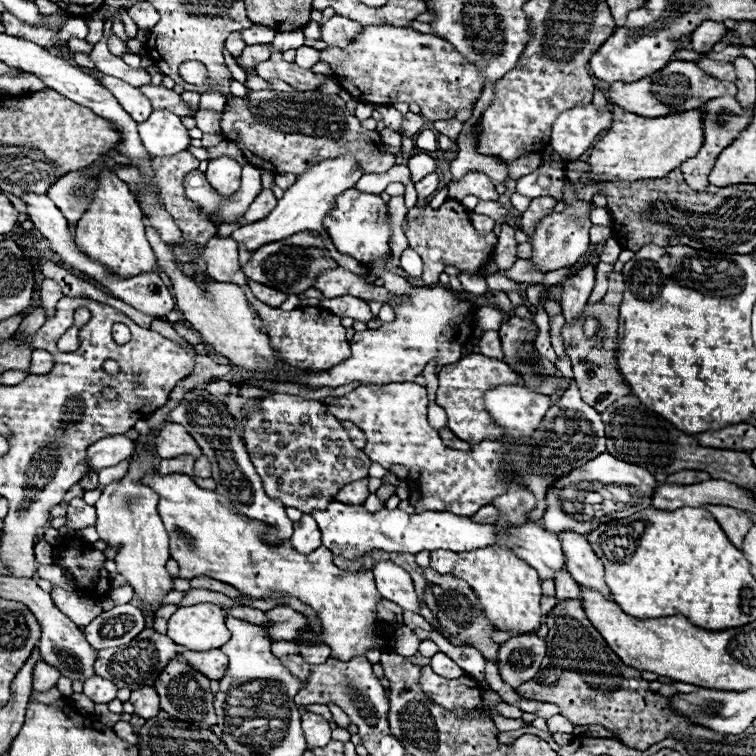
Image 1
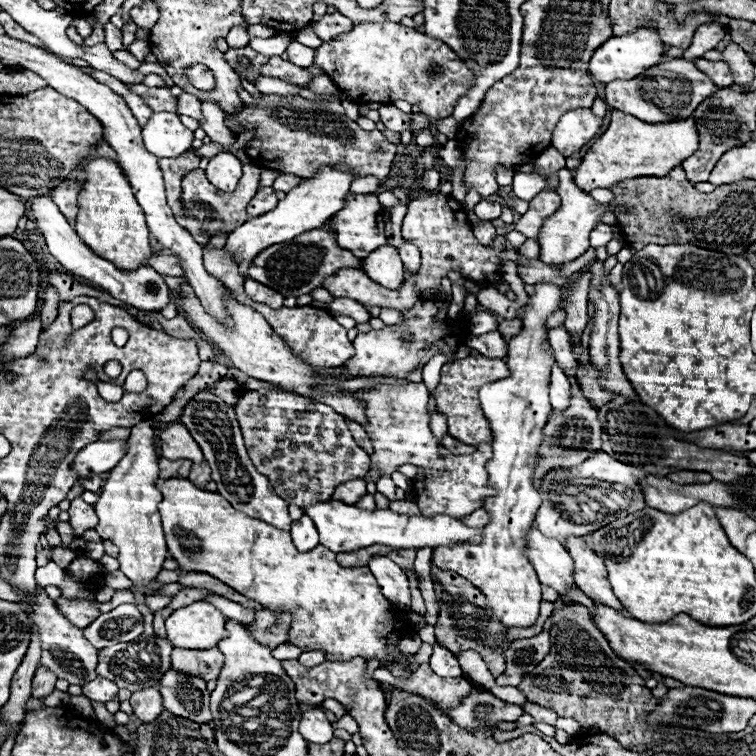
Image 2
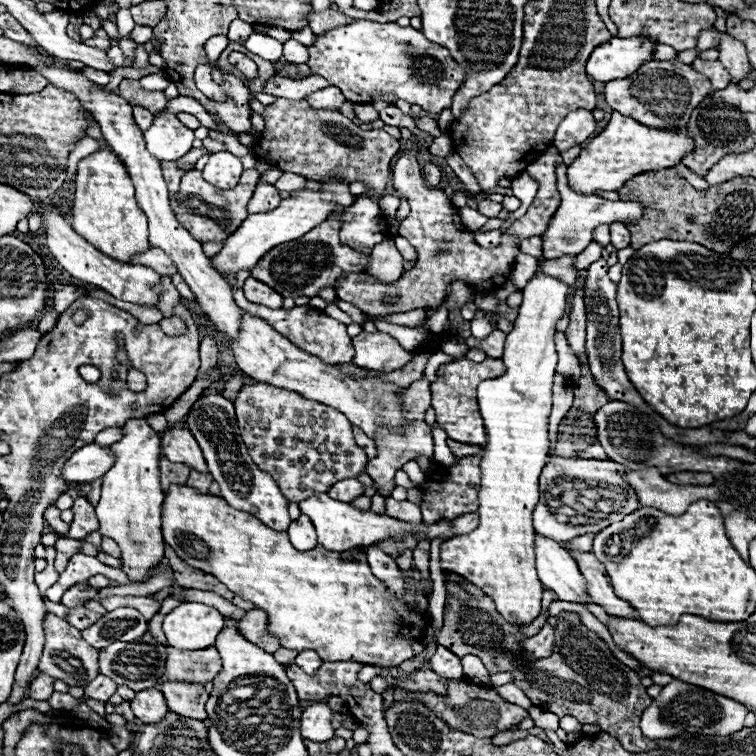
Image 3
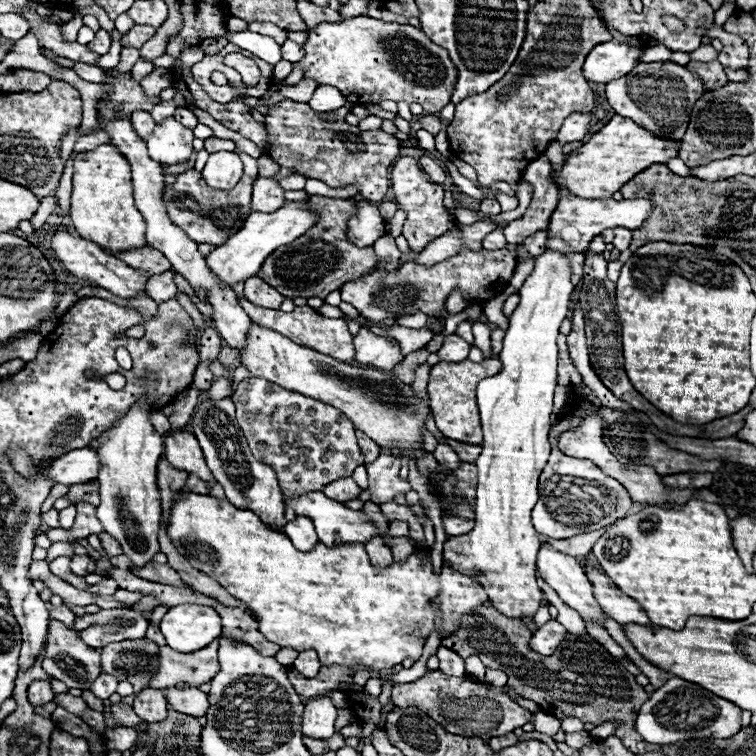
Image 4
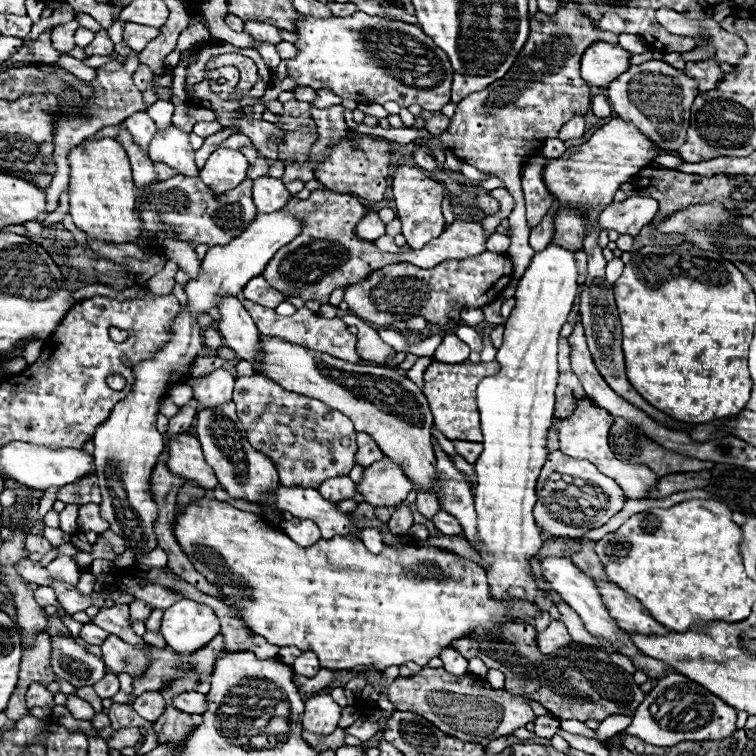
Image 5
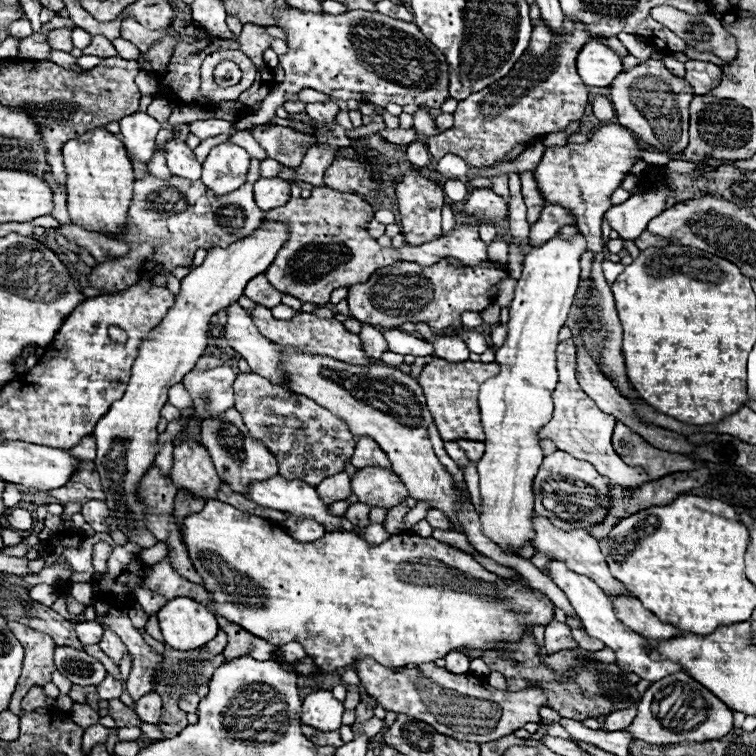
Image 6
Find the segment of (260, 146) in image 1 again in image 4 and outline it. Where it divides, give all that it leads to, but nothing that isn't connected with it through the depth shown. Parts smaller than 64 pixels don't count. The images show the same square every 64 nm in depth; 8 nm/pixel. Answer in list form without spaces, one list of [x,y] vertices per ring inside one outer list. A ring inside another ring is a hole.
[[[284,100],[268,110],[266,126],[270,132],[270,156],[298,174],[322,180],[330,188],[344,188],[348,184],[358,188],[362,200],[382,202],[388,192],[388,168],[398,154],[398,140],[382,130],[362,132],[344,120],[324,120],[320,112],[310,114],[306,102]]]

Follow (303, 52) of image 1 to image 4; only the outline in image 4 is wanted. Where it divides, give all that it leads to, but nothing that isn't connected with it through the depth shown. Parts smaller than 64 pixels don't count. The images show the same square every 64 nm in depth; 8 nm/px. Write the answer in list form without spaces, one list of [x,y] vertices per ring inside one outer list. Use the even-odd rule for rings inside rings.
[[[286,40],[282,44],[282,58],[288,60],[288,62],[298,62],[302,58],[302,46],[296,44],[296,42],[290,42]]]

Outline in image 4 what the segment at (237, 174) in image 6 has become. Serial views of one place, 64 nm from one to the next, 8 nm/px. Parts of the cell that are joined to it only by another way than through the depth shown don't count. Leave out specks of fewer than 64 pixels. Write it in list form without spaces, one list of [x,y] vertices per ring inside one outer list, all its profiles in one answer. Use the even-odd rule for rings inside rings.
[[[228,150],[210,154],[202,170],[202,178],[206,180],[206,184],[216,190],[232,190],[242,178],[242,174],[244,174],[244,164],[240,156]]]

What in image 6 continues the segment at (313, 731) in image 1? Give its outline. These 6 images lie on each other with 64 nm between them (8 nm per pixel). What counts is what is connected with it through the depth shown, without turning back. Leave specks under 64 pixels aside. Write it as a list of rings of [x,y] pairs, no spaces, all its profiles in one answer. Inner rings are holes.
[[[312,690],[304,700],[300,708],[300,720],[302,724],[308,724],[322,732],[338,730],[342,724],[344,704],[338,702],[330,690]]]

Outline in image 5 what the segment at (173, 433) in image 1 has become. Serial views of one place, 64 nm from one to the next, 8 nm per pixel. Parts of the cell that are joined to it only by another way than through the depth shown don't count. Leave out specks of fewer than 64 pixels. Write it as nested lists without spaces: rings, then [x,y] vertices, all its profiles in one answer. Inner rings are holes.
[[[174,436],[170,438],[170,460],[168,468],[174,476],[184,478],[186,482],[194,482],[196,486],[204,488],[208,494],[218,486],[214,470],[206,464],[200,442],[190,436]]]

